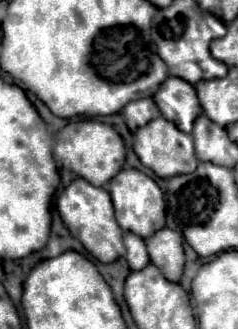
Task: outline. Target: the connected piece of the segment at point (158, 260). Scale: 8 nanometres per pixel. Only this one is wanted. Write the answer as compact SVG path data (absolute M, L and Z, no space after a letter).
M163 228L155 232L155 236L147 238L145 244L151 262L163 272L163 276L167 276L167 280L171 282L179 282L185 264L183 236L177 234L175 230Z

